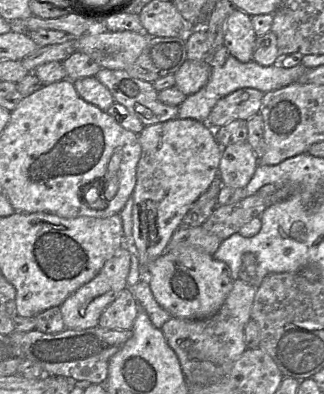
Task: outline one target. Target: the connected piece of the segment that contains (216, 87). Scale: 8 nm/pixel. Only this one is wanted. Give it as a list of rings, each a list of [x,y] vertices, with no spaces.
[[[229,55],[222,66],[212,67],[208,82],[196,93],[188,95],[178,106],[177,118],[194,119],[203,123],[208,122],[208,117],[216,103],[228,94],[241,88],[255,88],[263,93],[281,89],[297,80],[308,70],[302,63],[291,68],[285,68],[277,64],[262,66],[255,61],[242,63]]]

